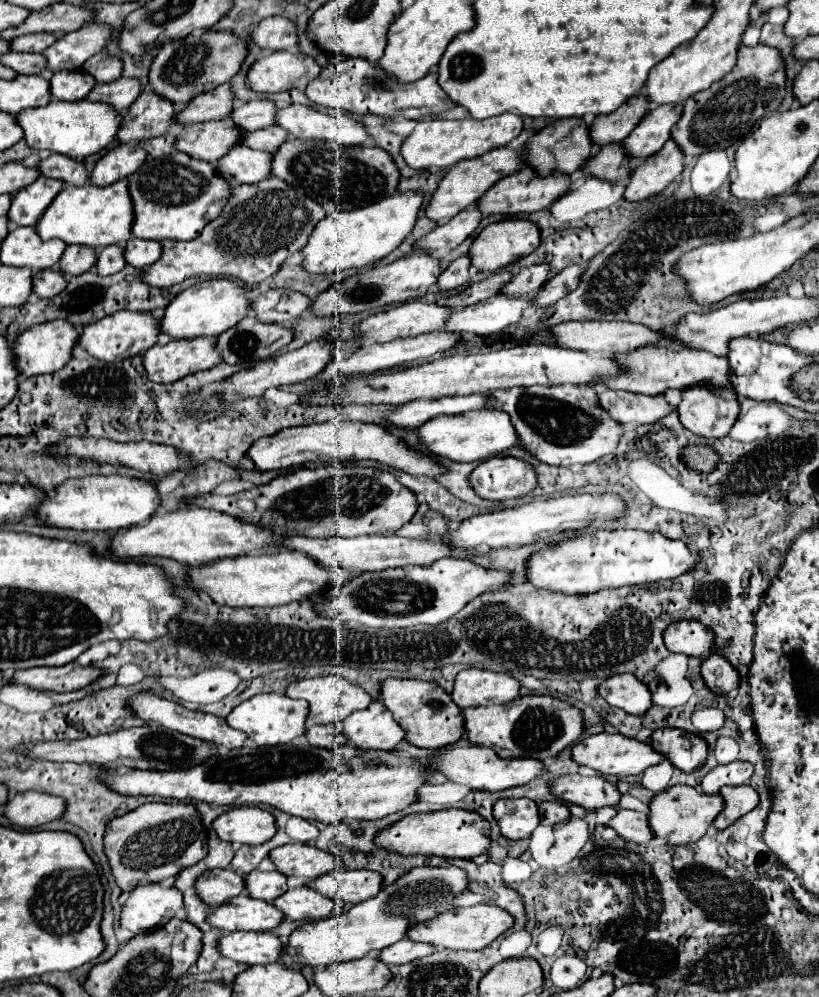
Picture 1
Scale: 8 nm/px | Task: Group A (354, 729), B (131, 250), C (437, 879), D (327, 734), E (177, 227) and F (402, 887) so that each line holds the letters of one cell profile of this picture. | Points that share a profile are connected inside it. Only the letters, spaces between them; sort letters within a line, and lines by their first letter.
A
B
C F
D
E

